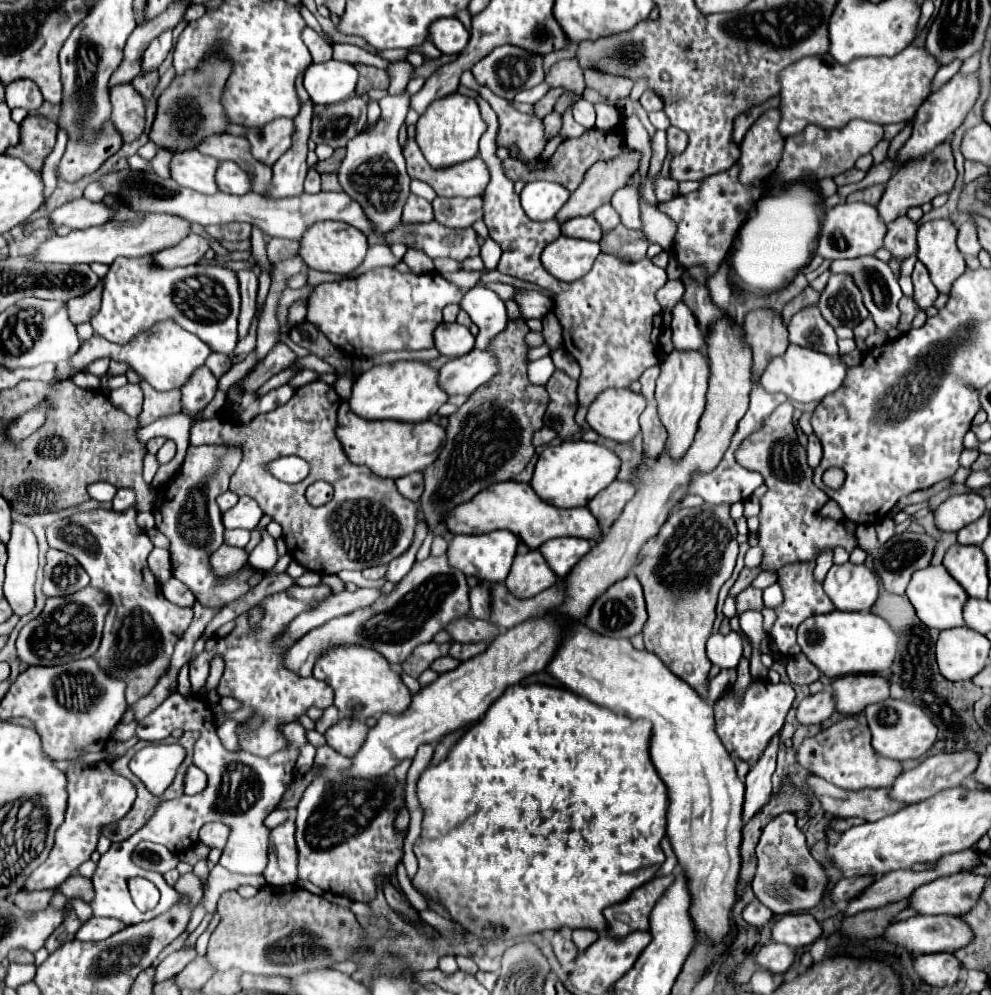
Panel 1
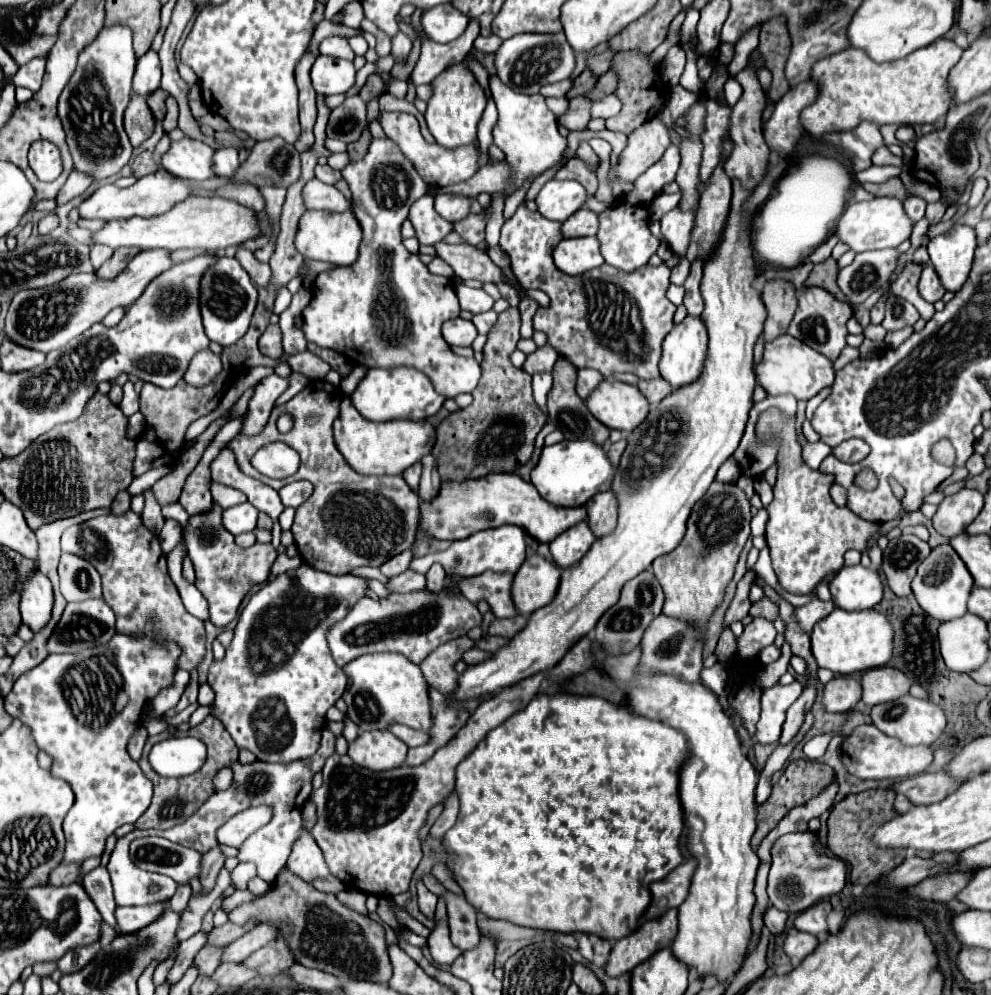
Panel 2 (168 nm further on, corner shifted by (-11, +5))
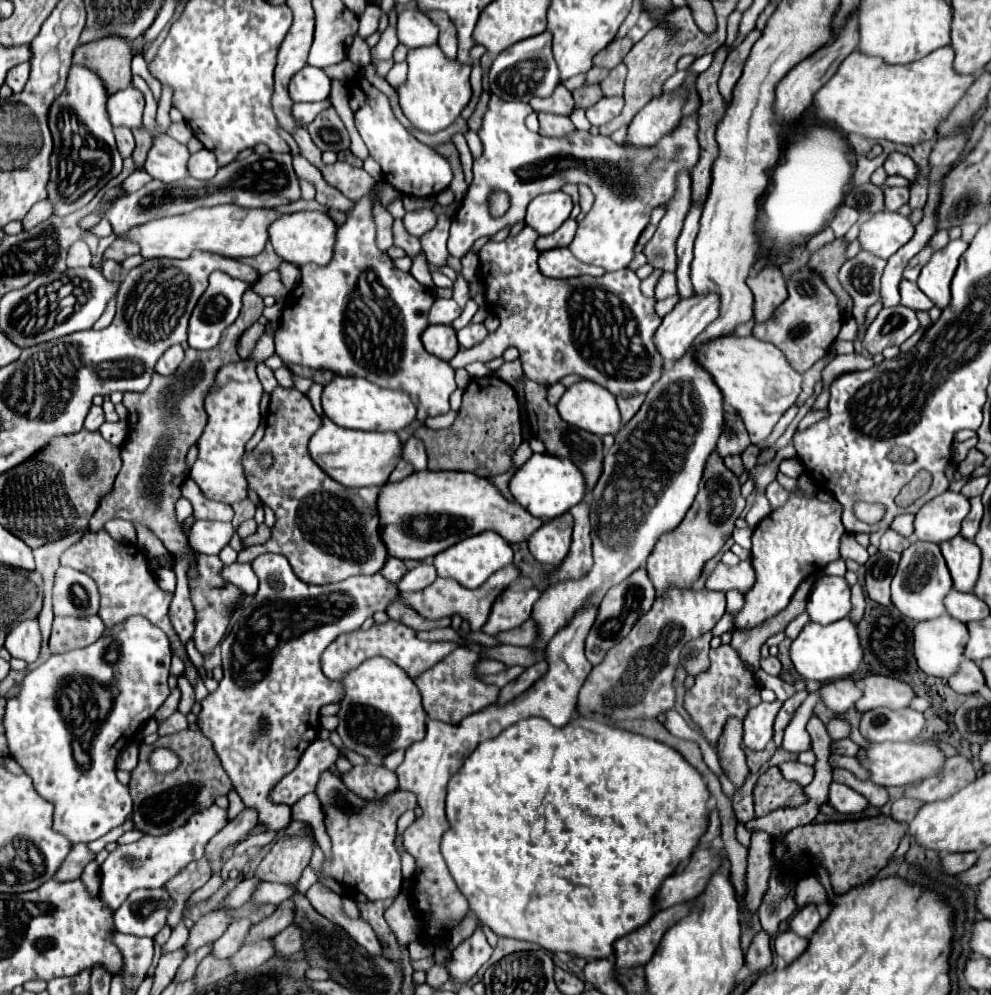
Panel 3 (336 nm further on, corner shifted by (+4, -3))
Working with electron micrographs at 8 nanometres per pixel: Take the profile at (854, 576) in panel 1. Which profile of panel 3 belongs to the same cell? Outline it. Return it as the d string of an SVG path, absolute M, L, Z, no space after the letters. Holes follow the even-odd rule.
M821 576L811 588L807 600L807 612L813 622L831 624L835 620L847 618L853 610L851 588L845 578Z

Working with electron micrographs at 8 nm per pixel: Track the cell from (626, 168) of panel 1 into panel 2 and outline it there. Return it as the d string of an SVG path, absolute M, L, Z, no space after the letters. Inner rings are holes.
M658 116L650 118L628 136L628 144L618 156L616 168L610 170L610 182L614 176L634 182L642 172L646 172L648 166L656 164L662 158L670 144L672 140L668 126Z

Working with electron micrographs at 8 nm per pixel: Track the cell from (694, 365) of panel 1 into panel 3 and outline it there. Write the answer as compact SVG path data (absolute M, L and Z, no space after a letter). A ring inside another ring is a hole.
M715 294L691 296L691 298L687 298L687 300L677 302L677 306L675 306L667 316L663 316L663 322L661 322L661 326L657 328L655 338L653 338L655 348L657 348L657 352L659 352L661 358L663 358L663 366L669 366L669 364L677 362L677 360L689 350L689 346L693 344L693 340L719 316L719 314L717 314L717 312L719 312L719 310L717 310L717 308L719 308L717 302L719 302L719 300L717 300Z

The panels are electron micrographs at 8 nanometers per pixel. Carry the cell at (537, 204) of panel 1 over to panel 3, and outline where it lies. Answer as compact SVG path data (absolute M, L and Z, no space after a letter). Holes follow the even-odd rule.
M561 190L539 194L531 200L525 222L527 226L533 226L537 234L551 234L569 218L571 208L571 198Z

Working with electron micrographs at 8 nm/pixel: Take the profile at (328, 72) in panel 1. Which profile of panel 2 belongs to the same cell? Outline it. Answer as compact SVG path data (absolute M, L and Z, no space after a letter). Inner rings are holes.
M318 56L312 66L312 86L318 96L348 92L354 84L356 68L348 60Z

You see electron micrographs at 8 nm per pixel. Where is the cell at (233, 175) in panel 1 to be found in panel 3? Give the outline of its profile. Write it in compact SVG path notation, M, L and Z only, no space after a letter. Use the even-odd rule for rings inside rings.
M201 148L199 152L191 154L189 176L197 178L197 180L209 180L217 170L219 170L219 164L217 164L217 158L211 150Z

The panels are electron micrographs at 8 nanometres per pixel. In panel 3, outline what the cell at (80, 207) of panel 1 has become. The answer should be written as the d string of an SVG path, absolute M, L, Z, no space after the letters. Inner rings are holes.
M267 152L267 154L251 154L245 160L237 160L227 166L221 166L219 172L211 180L205 180L205 182L187 178L185 182L173 182L167 186L161 180L151 180L141 190L103 204L99 214L101 218L111 222L117 234L123 234L133 226L145 224L161 216L191 212L197 206L237 204L241 208L269 208L269 206L279 206L279 204L299 200L299 194L301 194L299 180L289 162L289 154Z

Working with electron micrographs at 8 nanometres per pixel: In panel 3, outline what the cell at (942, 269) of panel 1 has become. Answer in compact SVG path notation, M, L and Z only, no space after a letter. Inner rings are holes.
M961 238L951 240L943 250L937 250L935 254L931 254L929 262L921 268L917 286L933 300L937 308L945 308L951 300L949 284L957 270L959 258L967 250L967 246L969 244L963 242Z

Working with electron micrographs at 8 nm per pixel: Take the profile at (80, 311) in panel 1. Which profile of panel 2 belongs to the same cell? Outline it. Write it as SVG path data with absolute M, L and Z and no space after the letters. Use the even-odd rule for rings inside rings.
M116 248L114 254L112 254L112 258L110 258L108 262L104 262L104 264L96 270L96 274L98 274L100 278L114 278L114 276L118 276L118 274L126 268L126 264L128 264L138 252L140 252L140 248Z

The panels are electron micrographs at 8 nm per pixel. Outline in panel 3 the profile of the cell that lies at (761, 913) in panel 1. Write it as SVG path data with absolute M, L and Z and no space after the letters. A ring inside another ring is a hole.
M765 930L757 932L751 946L749 946L749 952L745 954L745 960L749 962L751 970L753 972L759 972L763 968L767 968L773 960L773 954L771 954L771 936L767 936Z

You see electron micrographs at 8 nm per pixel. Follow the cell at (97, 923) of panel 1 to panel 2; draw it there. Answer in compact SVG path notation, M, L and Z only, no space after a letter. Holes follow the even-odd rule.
M166 902L146 904L146 906L130 906L130 908L116 908L116 920L124 934L138 932L148 924L156 922L166 910Z

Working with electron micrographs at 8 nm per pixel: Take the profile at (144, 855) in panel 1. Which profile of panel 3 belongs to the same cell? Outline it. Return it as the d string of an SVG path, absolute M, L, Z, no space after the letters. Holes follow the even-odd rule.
M203 858L203 860L197 860L193 864L189 864L185 870L181 870L177 876L173 876L171 880L167 880L165 884L165 890L169 892L171 900L175 902L169 910L169 916L167 916L167 922L171 928L175 928L181 920L181 912L185 908L185 902L187 898L199 890L209 878L211 878L211 866L209 862Z

